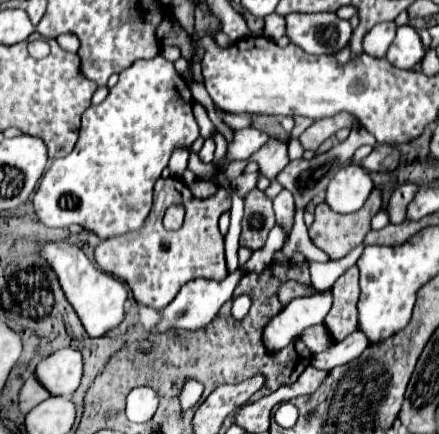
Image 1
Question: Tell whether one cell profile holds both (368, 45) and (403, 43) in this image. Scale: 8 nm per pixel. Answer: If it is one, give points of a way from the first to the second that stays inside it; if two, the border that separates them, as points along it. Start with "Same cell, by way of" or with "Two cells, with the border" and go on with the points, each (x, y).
Two cells, with the border (386, 58), (386, 54), (388, 53), (389, 47), (391, 46), (393, 39), (395, 38), (396, 30), (398, 29), (398, 27)

